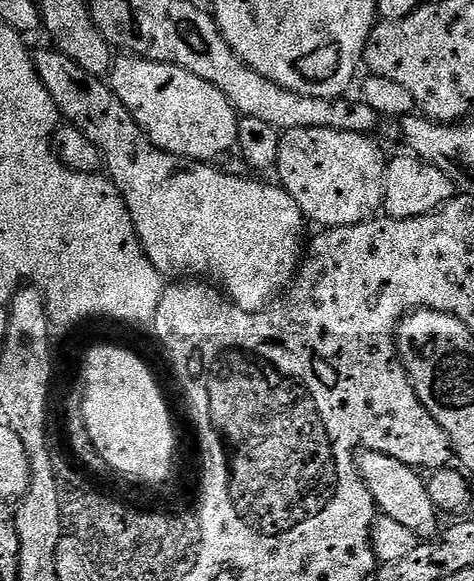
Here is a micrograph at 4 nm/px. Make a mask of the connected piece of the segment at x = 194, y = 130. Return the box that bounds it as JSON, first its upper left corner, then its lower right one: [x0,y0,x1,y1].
[109,55,239,163]

